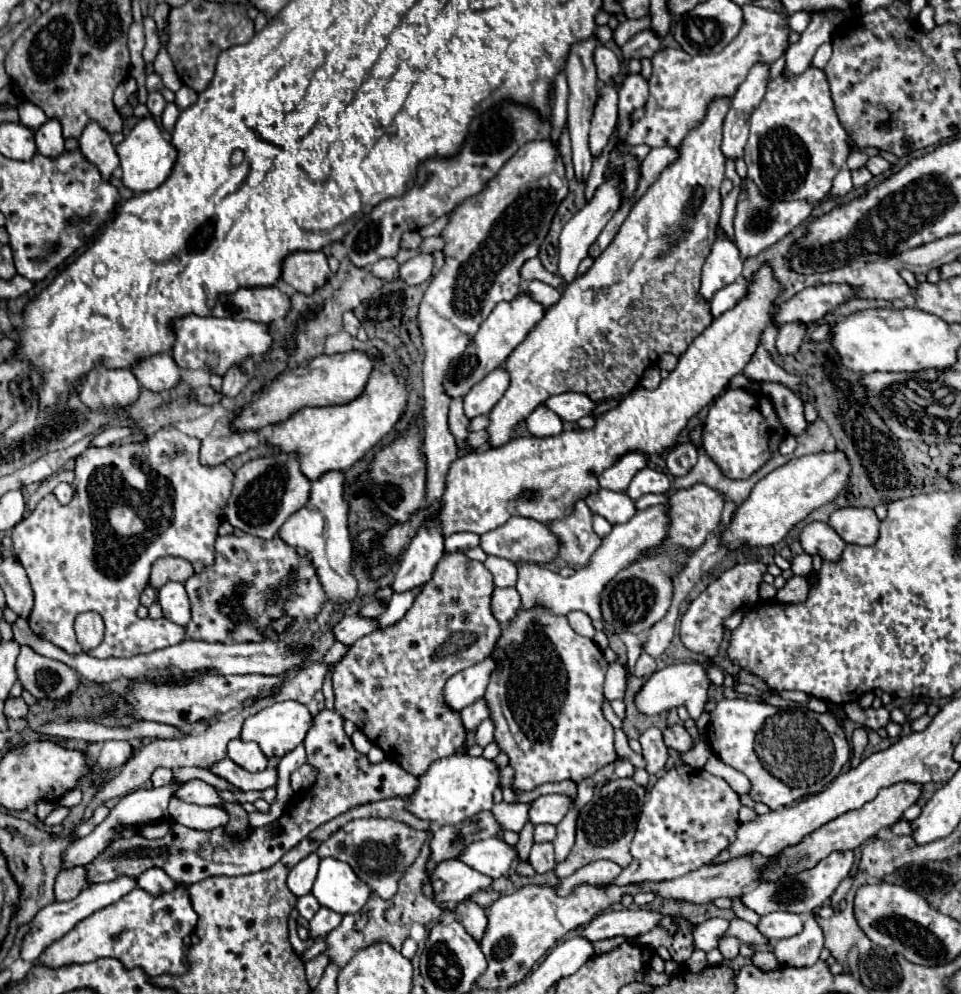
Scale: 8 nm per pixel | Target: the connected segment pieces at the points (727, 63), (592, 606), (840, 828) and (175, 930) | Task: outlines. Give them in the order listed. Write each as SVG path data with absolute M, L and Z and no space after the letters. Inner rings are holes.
M744 5L744 25L734 41L716 55L690 57L682 49L660 49L652 57L650 95L646 99L646 113L640 121L632 123L626 145L648 145L648 147L678 147L682 137L702 121L710 101L718 95L734 95L738 85L746 79L746 73L756 61L774 63L786 49L786 37L790 33L786 19L774 11Z
M656 505L654 509L638 511L628 523L614 525L612 533L608 533L602 539L602 545L590 557L590 563L586 567L578 569L572 577L562 577L544 567L538 567L538 565L518 565L520 577L516 583L516 591L522 597L522 609L544 607L552 615L566 615L566 613L578 609L578 611L588 613L592 619L602 621L600 605L598 605L602 589L620 569L630 565L632 561L636 561L636 557L640 557L648 549L654 549L658 543L662 543L662 539L666 537L666 529L668 529L666 511L668 511L668 505Z
M900 781L900 783L894 783L894 785L886 787L886 789L882 789L878 793L878 797L868 801L862 809L844 813L844 815L836 817L834 821L828 821L826 825L822 825L820 829L810 833L810 837L804 837L798 845L786 847L784 851L780 851L776 855L774 863L762 873L760 879L764 879L764 881L778 881L786 873L798 873L802 869L814 867L820 859L828 857L834 851L848 851L848 849L860 847L868 839L876 837L880 831L890 829L902 817L902 813L920 799L920 795L922 795L922 785L920 783L912 783L912 781Z
M178 885L172 893L164 893L160 897L152 897L136 887L126 897L94 911L90 917L76 923L76 927L70 929L62 939L54 941L42 951L38 963L50 969L58 969L64 965L92 963L102 957L116 957L126 969L142 967L150 977L182 977L188 973L184 937L194 931L196 919L198 915L190 905L190 897L184 885Z

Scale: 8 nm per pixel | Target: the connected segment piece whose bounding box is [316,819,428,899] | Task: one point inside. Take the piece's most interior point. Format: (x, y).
(379, 850)

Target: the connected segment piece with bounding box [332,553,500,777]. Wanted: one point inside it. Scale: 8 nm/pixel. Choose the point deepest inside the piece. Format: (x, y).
(391, 684)

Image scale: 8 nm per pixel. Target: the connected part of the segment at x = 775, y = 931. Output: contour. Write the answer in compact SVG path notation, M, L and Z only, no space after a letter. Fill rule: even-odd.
M778 911L778 913L770 913L766 917L760 917L760 923L758 923L760 933L764 933L770 941L794 937L794 935L802 933L802 927L804 927L802 915L786 913L786 911Z

